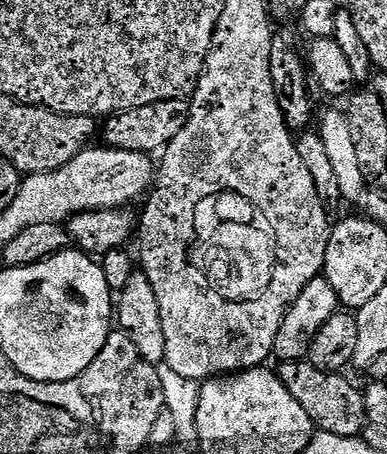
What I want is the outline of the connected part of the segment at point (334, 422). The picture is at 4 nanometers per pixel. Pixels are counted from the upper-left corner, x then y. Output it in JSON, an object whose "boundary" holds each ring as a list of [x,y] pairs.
{"boundary":[[[306,360],[298,362],[279,362],[277,366],[279,378],[289,388],[289,393],[297,399],[297,404],[305,408],[309,420],[313,420],[316,431],[324,430],[333,436],[346,438],[360,437],[367,423],[365,416],[365,400],[363,390],[355,387],[342,373],[330,374],[321,372],[321,368],[313,368]]]}

